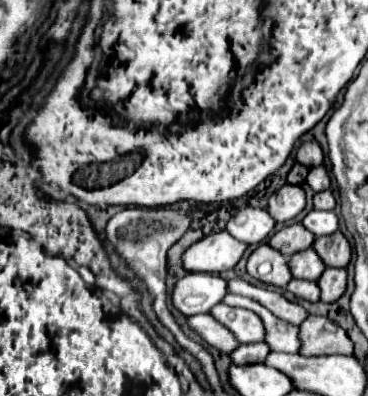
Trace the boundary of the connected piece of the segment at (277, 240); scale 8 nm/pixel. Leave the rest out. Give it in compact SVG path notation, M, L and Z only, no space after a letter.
M293 223L289 227L283 227L281 231L277 231L271 239L269 245L277 251L281 251L285 257L291 257L307 247L311 247L311 243L315 241L315 235L311 231L307 231L301 223Z

